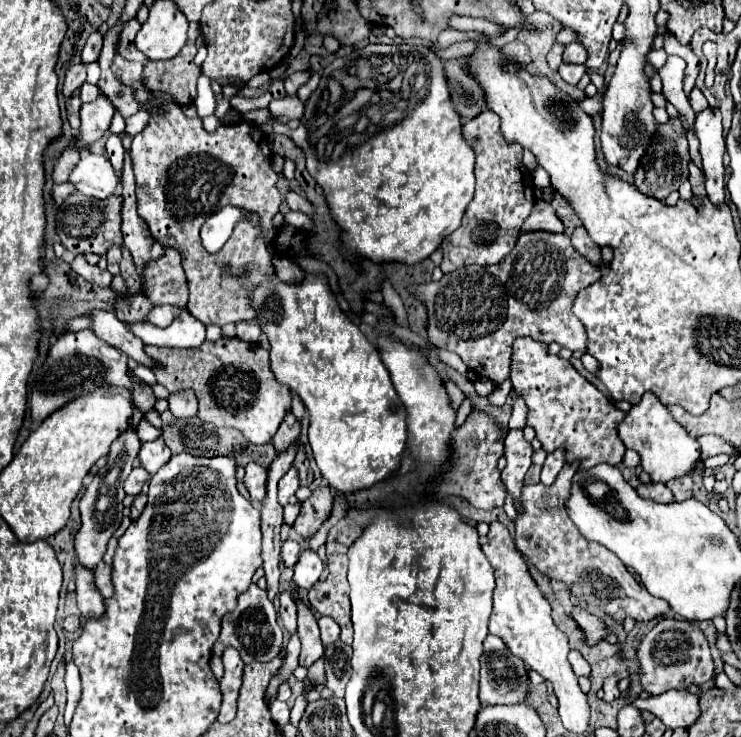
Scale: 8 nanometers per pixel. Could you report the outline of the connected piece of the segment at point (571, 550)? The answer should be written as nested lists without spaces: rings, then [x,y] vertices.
[[[576,463],[564,465],[558,473],[556,481],[546,487],[542,483],[524,485],[520,495],[520,511],[514,521],[516,529],[516,547],[518,551],[530,559],[530,563],[548,579],[564,583],[570,593],[580,601],[582,607],[598,607],[612,619],[624,623],[626,617],[640,621],[652,621],[670,611],[664,599],[652,597],[636,579],[626,571],[624,563],[612,555],[600,543],[592,543],[576,531],[572,519],[568,519],[566,501],[570,495],[572,475],[576,473]]]

